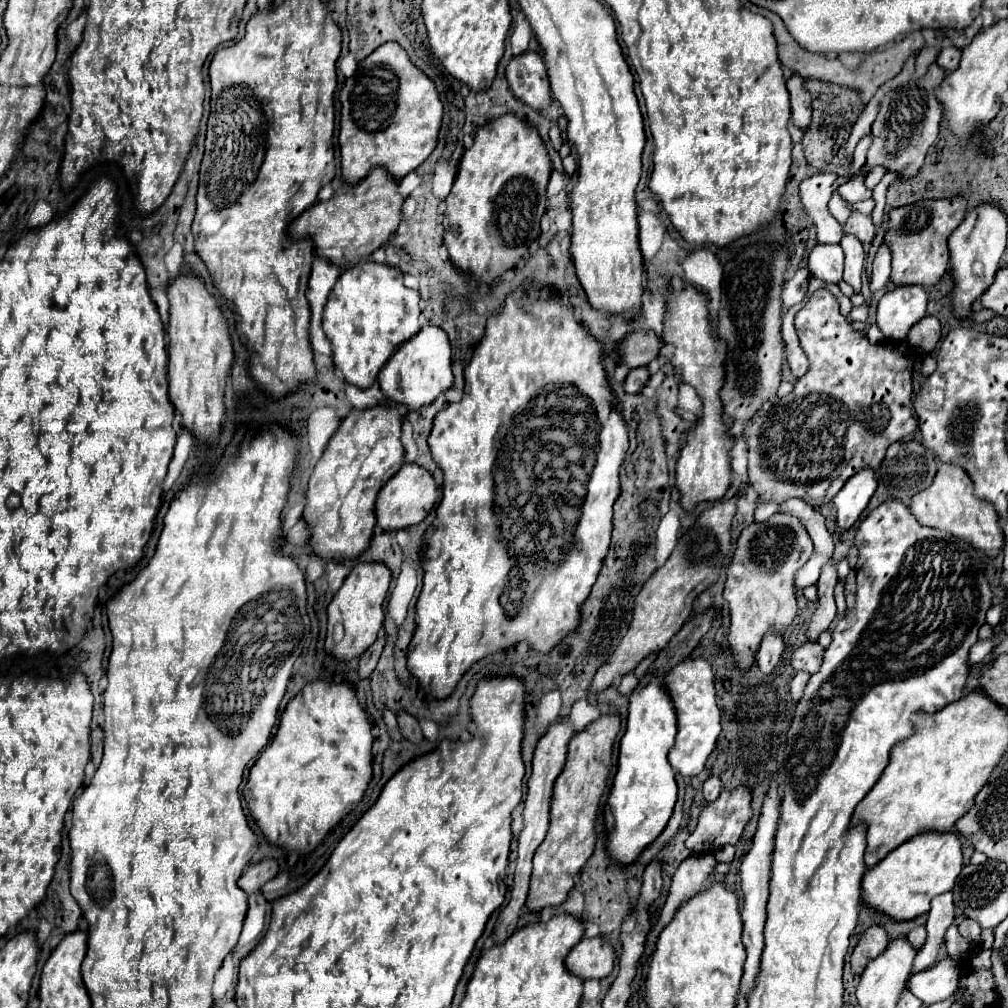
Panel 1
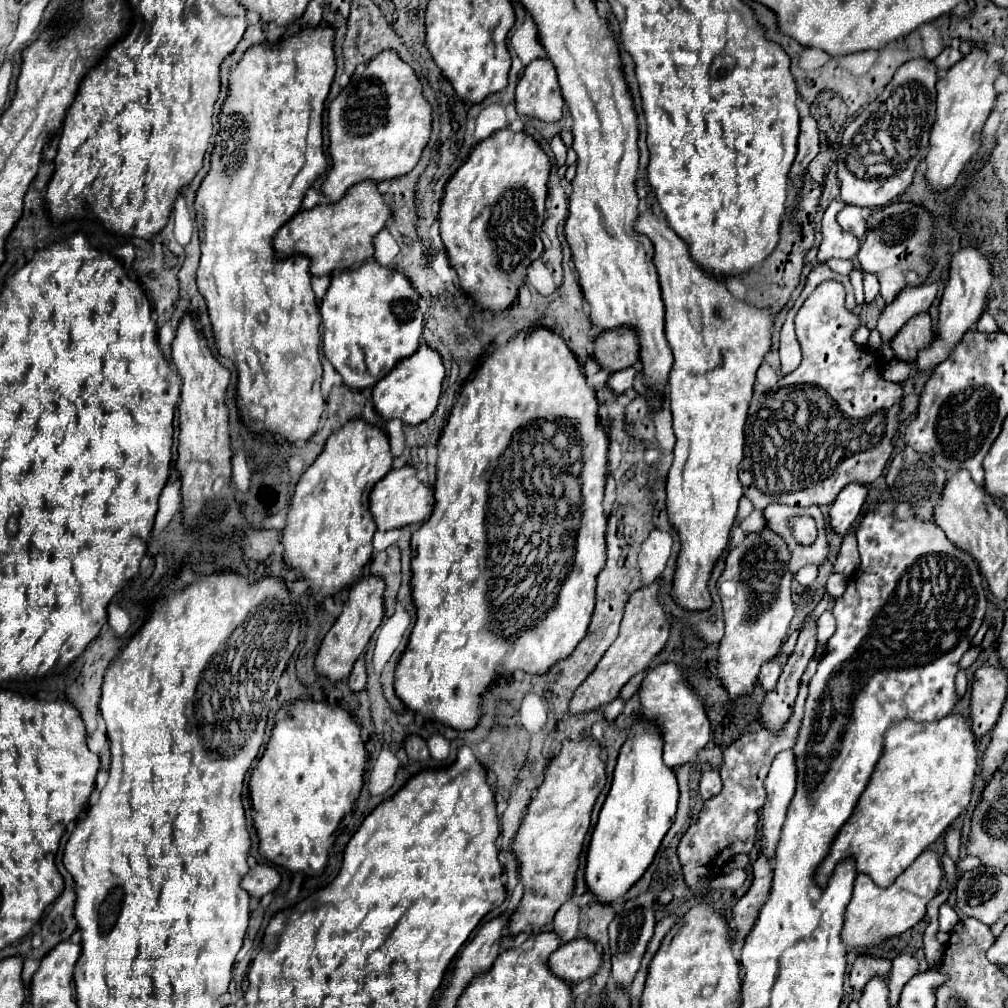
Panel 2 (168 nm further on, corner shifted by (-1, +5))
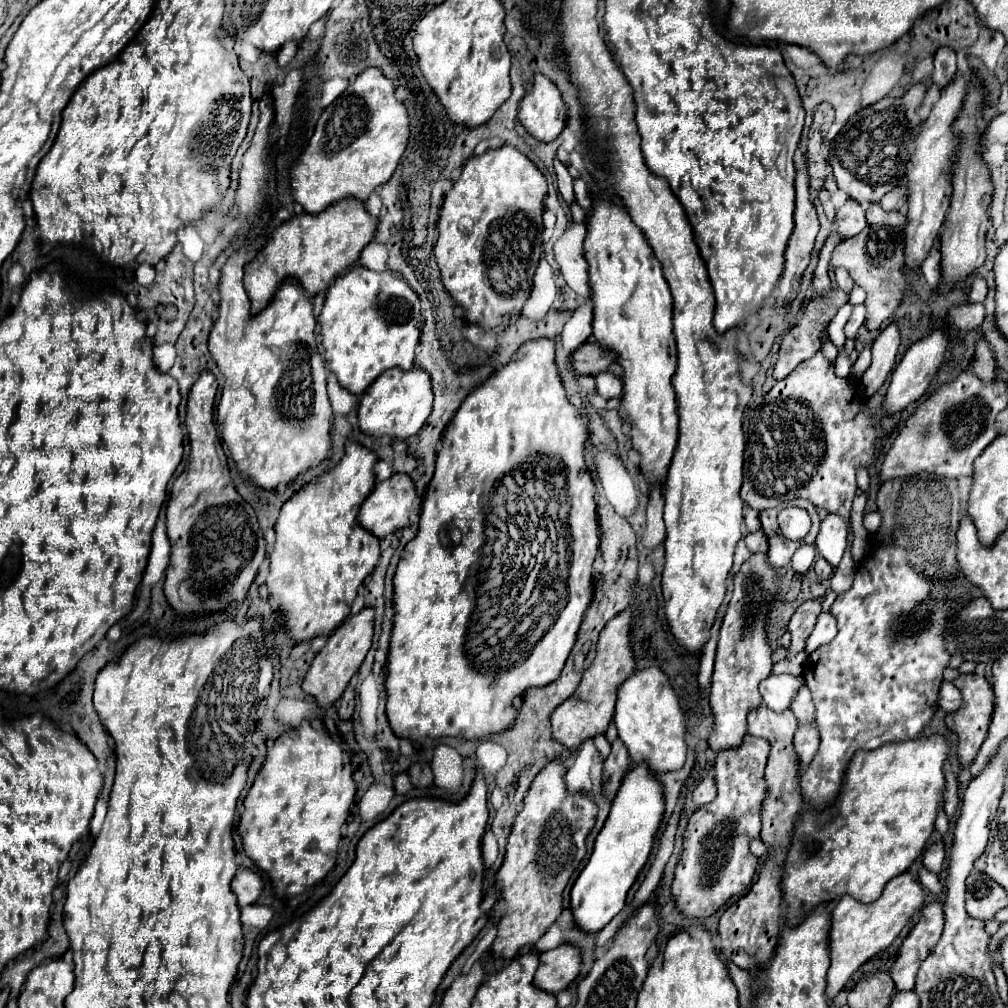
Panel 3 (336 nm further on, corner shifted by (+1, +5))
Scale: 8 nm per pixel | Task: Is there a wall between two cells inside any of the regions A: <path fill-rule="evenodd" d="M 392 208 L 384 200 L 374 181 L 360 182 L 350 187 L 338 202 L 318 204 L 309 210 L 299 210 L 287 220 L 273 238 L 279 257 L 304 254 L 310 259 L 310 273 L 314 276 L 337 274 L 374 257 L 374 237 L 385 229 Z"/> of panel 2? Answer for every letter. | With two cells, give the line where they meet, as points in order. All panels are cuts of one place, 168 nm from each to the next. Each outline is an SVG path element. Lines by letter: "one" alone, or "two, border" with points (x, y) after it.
A: one

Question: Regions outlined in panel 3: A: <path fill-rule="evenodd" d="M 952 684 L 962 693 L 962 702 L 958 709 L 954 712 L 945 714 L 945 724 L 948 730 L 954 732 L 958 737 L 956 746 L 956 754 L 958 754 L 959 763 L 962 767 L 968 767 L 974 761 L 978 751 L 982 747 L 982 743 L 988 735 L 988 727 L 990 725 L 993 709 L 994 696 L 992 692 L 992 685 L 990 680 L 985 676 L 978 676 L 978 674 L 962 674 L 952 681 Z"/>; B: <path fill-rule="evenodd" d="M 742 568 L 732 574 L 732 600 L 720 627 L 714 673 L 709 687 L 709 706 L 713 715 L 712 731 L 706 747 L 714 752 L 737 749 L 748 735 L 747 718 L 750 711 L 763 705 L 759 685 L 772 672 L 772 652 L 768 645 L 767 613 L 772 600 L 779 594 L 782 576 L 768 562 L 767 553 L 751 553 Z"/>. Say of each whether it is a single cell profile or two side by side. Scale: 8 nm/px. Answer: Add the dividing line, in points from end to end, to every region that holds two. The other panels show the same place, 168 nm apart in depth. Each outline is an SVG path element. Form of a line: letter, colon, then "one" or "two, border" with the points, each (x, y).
A: one
B: one

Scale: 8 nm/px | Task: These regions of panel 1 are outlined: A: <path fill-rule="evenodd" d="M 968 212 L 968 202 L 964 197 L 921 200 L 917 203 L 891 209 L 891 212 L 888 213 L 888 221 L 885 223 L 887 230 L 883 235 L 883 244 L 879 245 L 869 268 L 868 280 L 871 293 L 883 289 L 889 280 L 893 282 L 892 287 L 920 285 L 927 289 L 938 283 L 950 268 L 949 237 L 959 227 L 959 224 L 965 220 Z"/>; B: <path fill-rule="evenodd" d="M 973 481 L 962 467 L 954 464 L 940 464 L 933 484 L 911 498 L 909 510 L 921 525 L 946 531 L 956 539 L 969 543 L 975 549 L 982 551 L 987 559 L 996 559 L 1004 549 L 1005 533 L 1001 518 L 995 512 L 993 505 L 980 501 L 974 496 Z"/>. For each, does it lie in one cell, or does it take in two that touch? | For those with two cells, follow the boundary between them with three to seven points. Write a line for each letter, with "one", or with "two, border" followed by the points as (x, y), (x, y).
A: two, border (883, 244), (891, 255), (890, 279)
B: one

